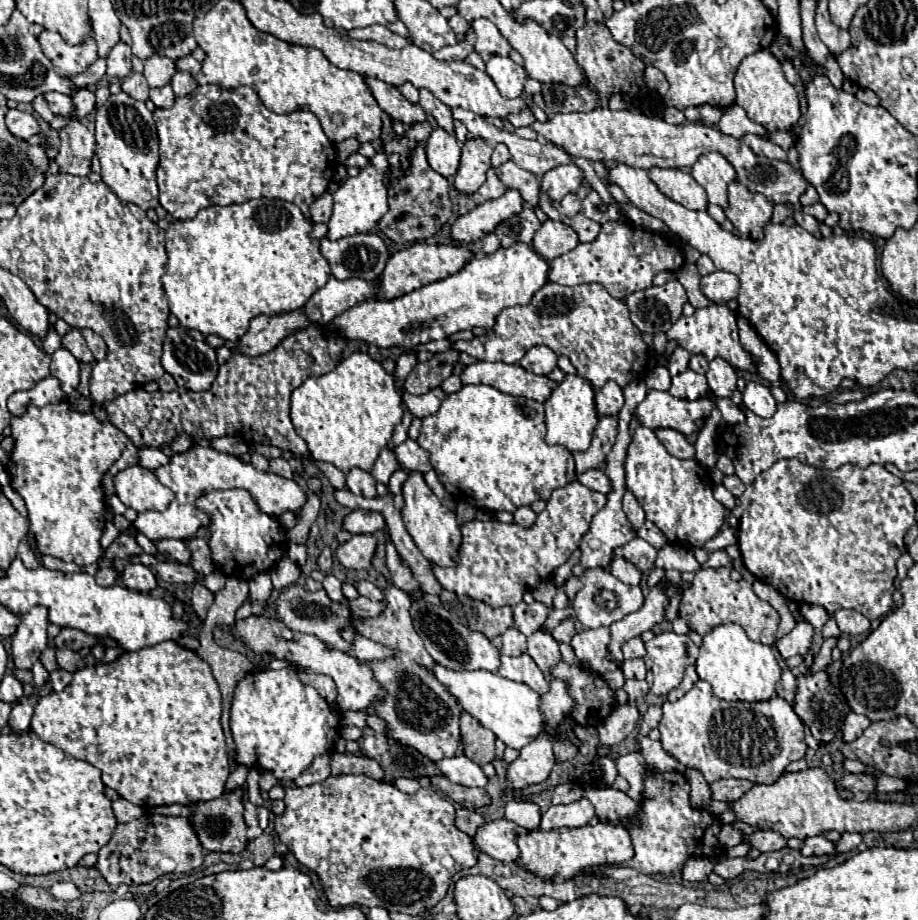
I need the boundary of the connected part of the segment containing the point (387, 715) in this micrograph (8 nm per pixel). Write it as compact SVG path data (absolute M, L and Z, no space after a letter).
M390 586L384 592L384 600L386 600L384 616L356 622L360 634L368 636L370 640L392 646L400 652L392 660L370 664L372 672L376 672L376 680L380 680L384 688L388 688L388 700L384 700L384 704L376 704L374 710L380 718L388 722L390 726L388 738L396 740L398 744L416 748L420 754L428 756L434 762L442 758L452 758L456 756L458 740L460 740L460 732L458 732L458 720L462 714L460 706L456 704L456 700L452 700L452 696L448 696L448 692L444 692L444 686L424 670L426 666L432 666L434 660L426 652L420 636L412 626L412 618L408 612L412 602L410 596L404 590Z

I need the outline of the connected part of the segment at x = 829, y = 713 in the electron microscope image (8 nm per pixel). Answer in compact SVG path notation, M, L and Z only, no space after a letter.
M808 668L808 672L798 676L796 698L794 698L794 712L810 728L810 732L812 732L812 736L816 740L820 740L822 744L828 744L840 734L842 722L844 722L844 710L846 710L846 704L836 694L836 690L832 688L832 682L830 682L830 676L828 676L828 668L822 668L818 672L812 672Z

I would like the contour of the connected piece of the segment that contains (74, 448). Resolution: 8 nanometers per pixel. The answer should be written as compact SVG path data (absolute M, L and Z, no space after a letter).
M68 402L48 404L44 408L32 406L24 416L12 416L10 426L16 440L8 462L10 484L26 502L26 508L30 512L28 530L36 536L38 550L64 562L74 562L80 568L98 562L102 556L100 538L106 524L102 476L110 470L110 466L120 458L122 450L126 448L126 434L110 422L98 422L94 414L80 414L68 410Z

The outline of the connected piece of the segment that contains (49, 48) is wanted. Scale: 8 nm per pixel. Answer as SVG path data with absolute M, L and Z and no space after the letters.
M44 30L38 36L38 42L60 76L76 76L80 72L86 72L88 66L98 58L94 32L88 32L82 44L70 46L56 32Z

